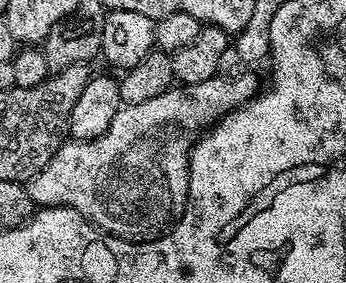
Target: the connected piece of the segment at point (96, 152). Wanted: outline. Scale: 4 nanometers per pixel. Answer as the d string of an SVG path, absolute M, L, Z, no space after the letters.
M239 75L236 79L223 78L216 77L179 89L183 91L172 89L161 93L161 97L153 97L153 101L141 101L141 105L120 106L117 117L113 117L109 129L105 129L101 137L64 142L49 165L45 165L45 169L41 169L41 173L37 173L37 177L26 184L29 197L40 208L61 206L73 209L100 231L116 235L119 239L149 243L160 238L183 214L183 206L187 203L191 148L195 146L201 133L260 94L261 86L259 87L259 79L255 75Z

